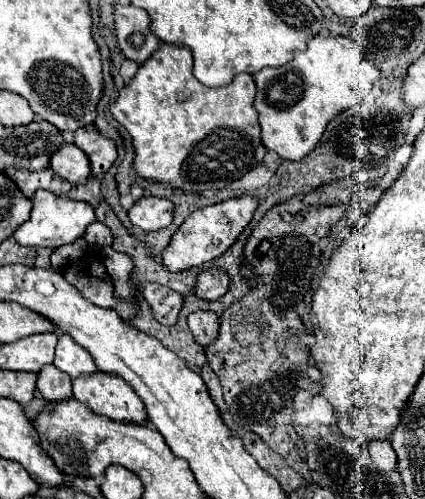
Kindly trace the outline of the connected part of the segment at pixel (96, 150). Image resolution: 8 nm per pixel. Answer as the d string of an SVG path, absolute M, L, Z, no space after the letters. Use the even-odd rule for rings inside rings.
M80 129L74 133L74 143L88 155L92 175L106 173L116 159L116 145L102 137L96 129Z

